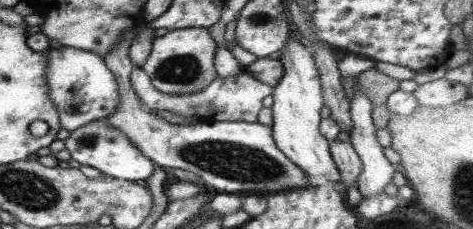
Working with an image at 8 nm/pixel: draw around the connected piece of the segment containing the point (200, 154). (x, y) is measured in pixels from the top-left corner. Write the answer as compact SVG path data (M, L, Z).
M135 25L122 33L122 40L112 45L107 53L102 55L107 69L114 75L118 85L119 101L116 110L105 117L105 119L135 145L135 147L151 160L154 165L173 169L185 170L191 176L195 175L201 179L204 185L213 187L221 193L233 194L235 191L241 195L263 195L263 193L281 193L290 189L297 189L308 185L306 173L299 169L292 161L289 161L272 138L272 131L269 126L264 126L258 122L247 123L245 121L198 121L197 123L184 123L183 125L173 124L167 119L157 116L155 112L145 111L140 108L135 92L131 89L129 74L134 68L128 56L128 49L132 39L145 28L143 25Z

